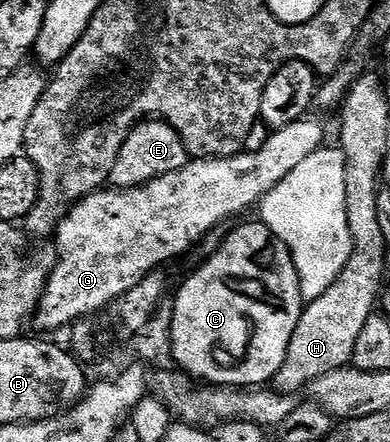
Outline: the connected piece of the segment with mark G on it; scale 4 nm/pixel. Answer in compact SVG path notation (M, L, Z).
M304 118L293 122L289 126L272 131L271 137L257 153L249 153L242 151L238 156L212 156L210 158L191 158L188 159L186 166L181 170L173 170L173 174L165 174L161 178L157 178L153 182L144 184L142 188L117 188L114 186L104 187L98 192L89 194L79 204L74 204L68 212L66 218L59 224L58 230L53 237L53 243L55 248L59 251L59 261L55 264L55 269L49 272L47 279L47 291L43 293L43 297L39 299L39 307L35 309L33 317L33 324L36 324L39 328L44 328L47 332L55 332L58 328L63 328L74 325L76 322L82 321L83 316L91 316L94 312L102 310L106 304L114 305L118 301L119 297L123 296L133 286L137 286L141 283L146 276L150 276L152 272L162 269L163 264L167 264L170 260L175 260L178 256L183 256L187 251L194 249L198 245L199 241L212 232L213 229L220 227L224 222L223 220L231 220L234 216L242 214L246 208L251 208L260 203L264 196L268 196L273 189L286 176L293 174L293 170L297 170L297 166L301 166L301 162L305 162L305 158L309 158L309 154L318 152L320 148L324 147L325 141L323 140L327 136L327 132L323 129L323 124L319 120L311 120L312 118Z

